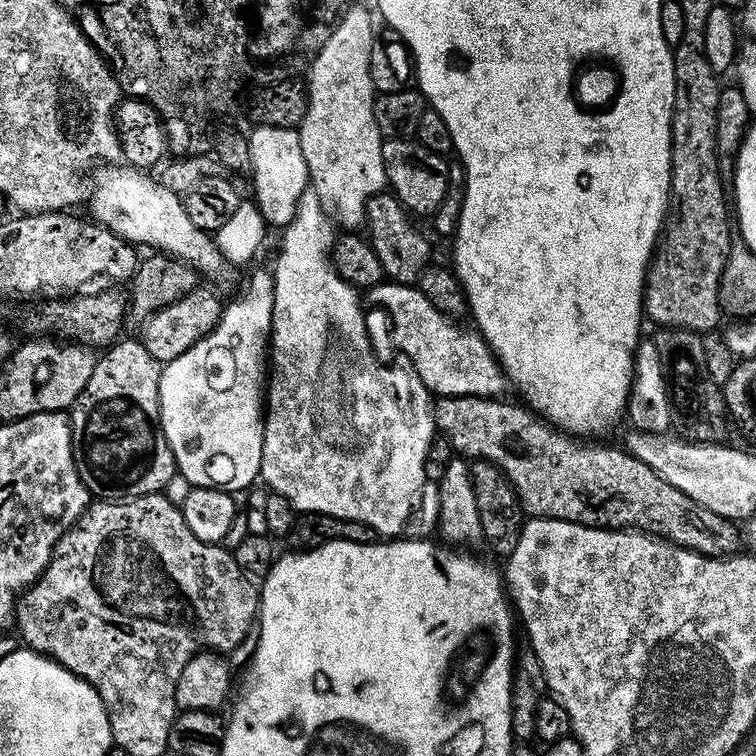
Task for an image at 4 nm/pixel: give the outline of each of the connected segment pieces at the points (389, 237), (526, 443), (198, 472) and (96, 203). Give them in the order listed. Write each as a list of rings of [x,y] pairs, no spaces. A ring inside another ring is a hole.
[[[385,190],[372,196],[366,202],[364,211],[366,221],[366,239],[374,246],[374,254],[378,254],[378,262],[382,262],[382,270],[385,277],[394,284],[415,285],[429,267],[432,256],[432,248],[428,240],[412,225],[413,217],[409,215],[403,204]],[[412,219],[412,220],[411,220]]]
[[[442,396],[435,401],[434,428],[443,439],[450,442],[453,453],[469,461],[485,460],[498,470],[512,484],[520,507],[529,517],[538,520],[565,520],[585,524],[591,528],[614,528],[635,530],[677,544],[699,556],[734,556],[742,548],[742,532],[733,521],[725,516],[698,506],[690,494],[682,494],[678,486],[670,486],[646,462],[634,458],[623,447],[606,448],[600,442],[585,442],[571,434],[553,428],[547,420],[536,415],[523,403],[511,404],[508,398],[490,396]]]
[[[256,272],[248,280],[248,285],[240,292],[240,297],[233,304],[225,303],[220,313],[216,328],[198,341],[186,354],[167,361],[160,369],[160,425],[166,442],[176,459],[179,475],[187,478],[194,488],[222,488],[225,492],[240,494],[243,488],[257,483],[262,462],[262,442],[264,441],[264,417],[266,415],[266,353],[270,348],[272,334],[272,311],[274,310],[274,282],[272,272]]]
[[[112,166],[101,167],[104,169],[97,174],[96,185],[90,188],[90,216],[93,221],[103,224],[133,246],[154,246],[153,249],[186,261],[205,277],[221,274],[226,261],[220,248],[209,233],[198,230],[177,193],[139,168],[108,167]]]

